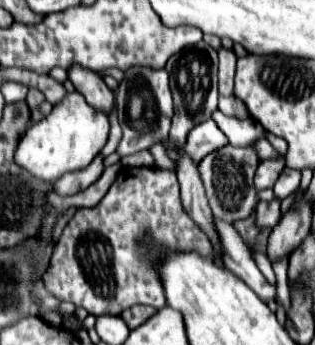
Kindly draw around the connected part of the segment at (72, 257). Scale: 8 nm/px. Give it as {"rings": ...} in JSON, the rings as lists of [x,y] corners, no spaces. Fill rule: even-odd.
{"rings":[[[123,167],[117,175],[117,181],[111,185],[107,195],[93,209],[79,209],[75,217],[67,223],[61,239],[53,247],[51,265],[43,275],[45,287],[61,301],[73,301],[77,307],[85,307],[91,315],[121,315],[125,309],[133,305],[151,305],[155,309],[165,307],[165,295],[161,281],[147,259],[135,255],[133,241],[139,233],[151,229],[159,245],[165,249],[183,249],[183,251],[199,251],[203,255],[213,253],[211,239],[191,217],[185,213],[179,193],[179,181],[175,171],[159,169],[159,167]]]}

